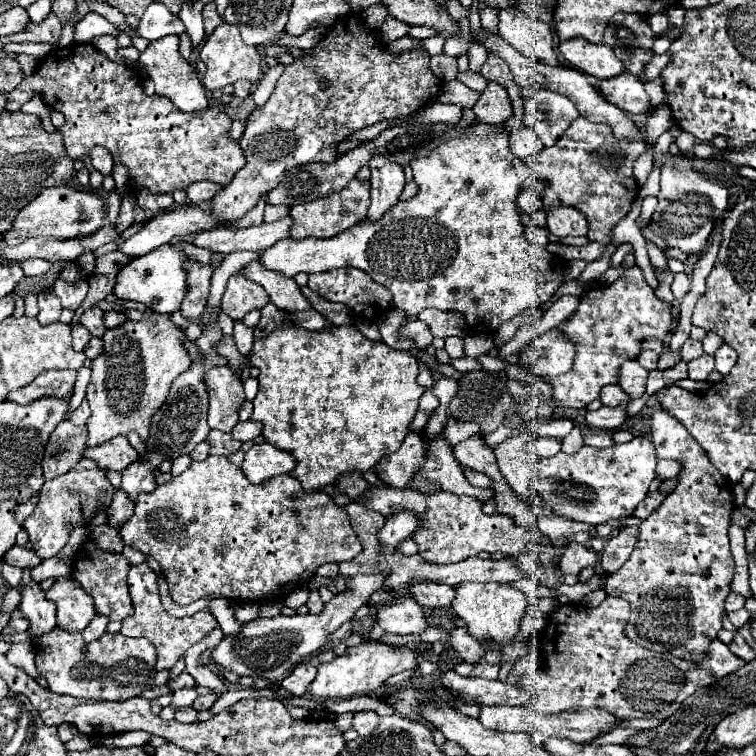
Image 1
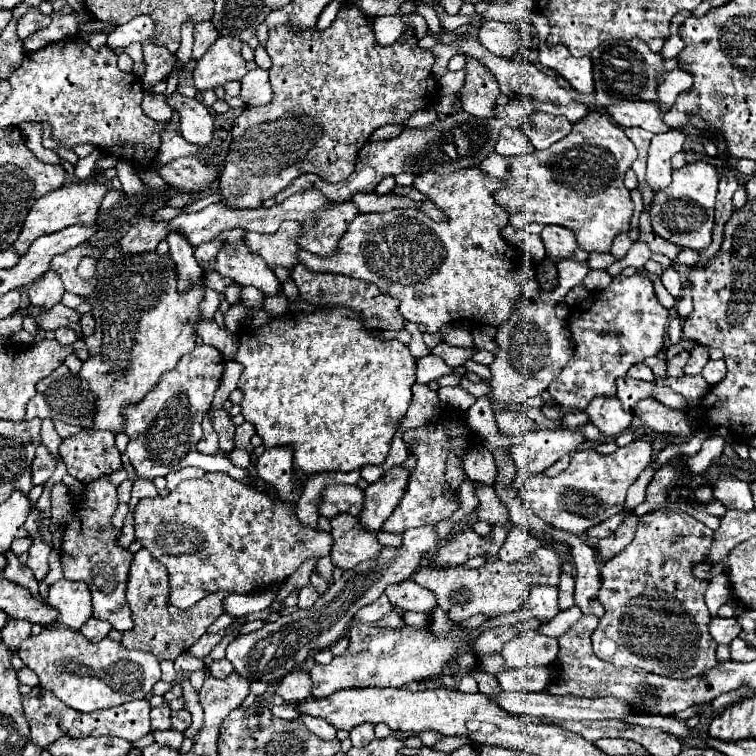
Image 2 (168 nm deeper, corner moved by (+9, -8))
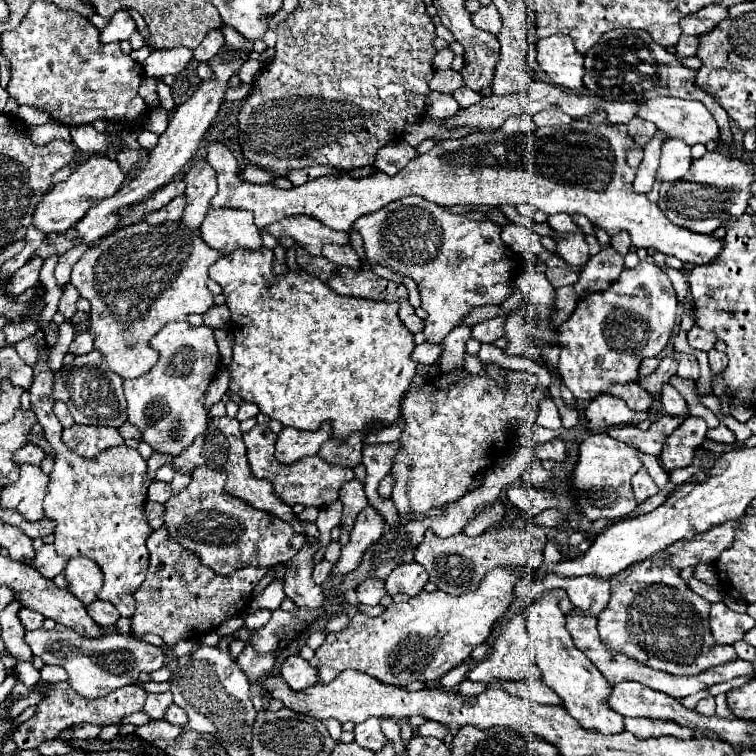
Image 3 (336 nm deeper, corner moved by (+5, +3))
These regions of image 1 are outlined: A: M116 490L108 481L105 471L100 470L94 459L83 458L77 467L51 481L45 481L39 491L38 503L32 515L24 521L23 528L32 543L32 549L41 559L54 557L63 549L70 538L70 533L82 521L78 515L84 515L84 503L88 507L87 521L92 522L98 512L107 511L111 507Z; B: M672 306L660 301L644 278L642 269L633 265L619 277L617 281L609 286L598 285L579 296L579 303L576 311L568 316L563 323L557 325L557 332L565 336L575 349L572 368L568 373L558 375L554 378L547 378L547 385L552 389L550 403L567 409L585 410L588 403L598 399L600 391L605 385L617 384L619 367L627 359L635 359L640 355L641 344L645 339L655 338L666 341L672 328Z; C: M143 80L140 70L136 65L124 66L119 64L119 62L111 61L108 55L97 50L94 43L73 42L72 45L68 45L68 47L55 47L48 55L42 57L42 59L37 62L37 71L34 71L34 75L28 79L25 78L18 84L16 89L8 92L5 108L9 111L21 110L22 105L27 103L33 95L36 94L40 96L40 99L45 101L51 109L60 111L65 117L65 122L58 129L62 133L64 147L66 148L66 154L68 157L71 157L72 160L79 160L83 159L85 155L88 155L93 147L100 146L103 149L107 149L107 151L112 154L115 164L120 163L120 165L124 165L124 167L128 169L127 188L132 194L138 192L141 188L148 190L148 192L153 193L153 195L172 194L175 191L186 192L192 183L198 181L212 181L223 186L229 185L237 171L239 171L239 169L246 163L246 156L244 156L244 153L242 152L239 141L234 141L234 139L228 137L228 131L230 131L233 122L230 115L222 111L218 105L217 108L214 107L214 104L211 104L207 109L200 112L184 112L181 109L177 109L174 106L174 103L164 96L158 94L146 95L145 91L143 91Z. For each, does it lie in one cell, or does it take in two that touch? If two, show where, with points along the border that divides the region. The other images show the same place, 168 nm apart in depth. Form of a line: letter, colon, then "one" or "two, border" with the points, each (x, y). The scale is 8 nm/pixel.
A: one
B: one
C: one

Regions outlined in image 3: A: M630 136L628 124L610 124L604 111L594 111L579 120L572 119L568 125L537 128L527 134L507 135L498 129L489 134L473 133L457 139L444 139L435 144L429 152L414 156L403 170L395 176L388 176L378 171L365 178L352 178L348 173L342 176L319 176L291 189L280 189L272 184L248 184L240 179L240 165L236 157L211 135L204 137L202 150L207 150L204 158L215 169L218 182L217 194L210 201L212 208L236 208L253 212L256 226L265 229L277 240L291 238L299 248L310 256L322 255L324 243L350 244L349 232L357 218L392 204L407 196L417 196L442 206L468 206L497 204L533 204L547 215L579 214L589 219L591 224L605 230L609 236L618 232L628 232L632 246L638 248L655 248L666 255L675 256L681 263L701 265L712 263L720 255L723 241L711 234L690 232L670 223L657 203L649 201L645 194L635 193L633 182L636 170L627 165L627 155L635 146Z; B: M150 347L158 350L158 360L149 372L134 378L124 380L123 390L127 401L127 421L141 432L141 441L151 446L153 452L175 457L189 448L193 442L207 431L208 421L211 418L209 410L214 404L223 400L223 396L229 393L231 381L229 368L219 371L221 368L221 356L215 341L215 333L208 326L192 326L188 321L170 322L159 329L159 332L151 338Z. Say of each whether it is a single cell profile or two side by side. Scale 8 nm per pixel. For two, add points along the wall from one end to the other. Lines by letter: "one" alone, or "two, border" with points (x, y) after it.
A: two, border (265, 228), (269, 223), (289, 215), (305, 214), (316, 217), (332, 229), (348, 233)
B: two, border (219, 371), (206, 387), (203, 400), (203, 407), (209, 419)

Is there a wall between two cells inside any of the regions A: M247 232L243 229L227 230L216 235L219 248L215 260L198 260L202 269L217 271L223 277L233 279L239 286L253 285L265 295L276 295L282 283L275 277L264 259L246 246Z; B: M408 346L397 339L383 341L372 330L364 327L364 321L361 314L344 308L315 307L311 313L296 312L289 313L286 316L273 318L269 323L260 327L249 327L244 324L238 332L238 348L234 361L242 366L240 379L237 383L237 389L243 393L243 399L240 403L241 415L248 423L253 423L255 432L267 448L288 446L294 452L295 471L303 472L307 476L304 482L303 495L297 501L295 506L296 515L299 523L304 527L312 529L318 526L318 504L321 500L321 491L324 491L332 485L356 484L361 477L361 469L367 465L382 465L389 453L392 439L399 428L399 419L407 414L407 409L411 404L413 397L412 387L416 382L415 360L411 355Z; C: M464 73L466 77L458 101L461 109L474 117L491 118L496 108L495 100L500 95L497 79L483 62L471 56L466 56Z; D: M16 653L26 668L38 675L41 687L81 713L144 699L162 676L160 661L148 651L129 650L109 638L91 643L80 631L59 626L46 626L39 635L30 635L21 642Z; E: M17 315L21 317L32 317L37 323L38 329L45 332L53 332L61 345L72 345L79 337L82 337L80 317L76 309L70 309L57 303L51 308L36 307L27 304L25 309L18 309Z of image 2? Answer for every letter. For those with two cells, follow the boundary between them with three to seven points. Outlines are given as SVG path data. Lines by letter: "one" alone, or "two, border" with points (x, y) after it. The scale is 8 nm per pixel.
A: one
B: two, border (360, 469), (355, 468), (350, 471), (326, 470), (311, 473), (307, 476)
C: one
D: one
E: two, border (54, 332), (61, 326), (70, 326), (79, 336)

